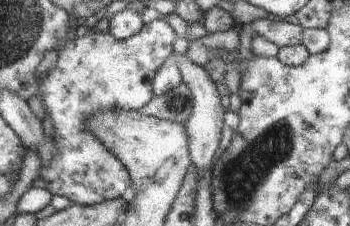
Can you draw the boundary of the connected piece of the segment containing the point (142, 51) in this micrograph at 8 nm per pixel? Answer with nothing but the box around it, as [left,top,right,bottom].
[39,16,177,206]

